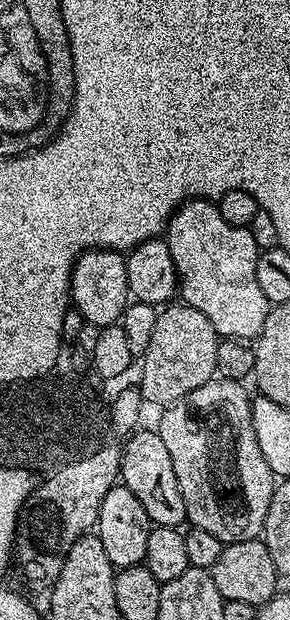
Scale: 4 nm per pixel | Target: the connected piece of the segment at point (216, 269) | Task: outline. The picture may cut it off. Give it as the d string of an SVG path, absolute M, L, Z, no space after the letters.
M189 199L167 222L165 238L179 275L182 302L209 317L216 333L224 339L255 341L265 325L272 305L257 281L259 246L246 227L229 225L218 206L209 199Z

